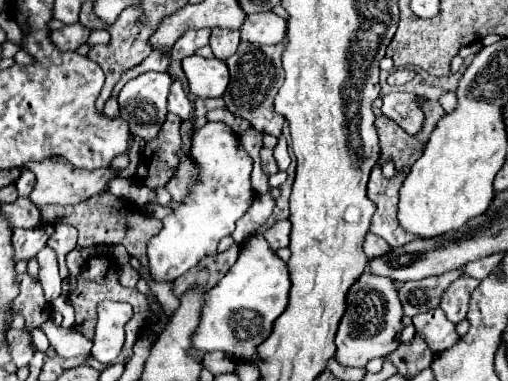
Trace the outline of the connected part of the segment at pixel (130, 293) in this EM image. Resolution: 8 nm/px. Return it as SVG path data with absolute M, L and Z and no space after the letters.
M94 256L88 260L84 272L78 276L78 284L76 284L76 290L68 296L70 304L74 306L76 310L76 324L74 328L78 332L82 332L86 338L92 338L94 336L94 328L96 328L96 308L102 300L114 300L114 302L128 302L132 308L134 308L134 318L126 324L126 342L122 347L122 354L116 358L116 362L124 362L132 356L132 346L134 342L138 340L138 334L150 324L150 318L152 318L152 310L150 310L150 298L140 294L136 288L124 288L120 286L118 282L118 276L116 276L116 270L114 266L108 266L108 264L114 264L110 258L106 256Z

